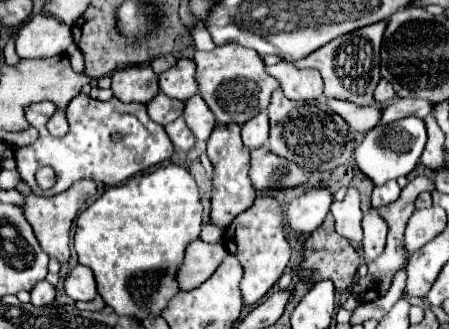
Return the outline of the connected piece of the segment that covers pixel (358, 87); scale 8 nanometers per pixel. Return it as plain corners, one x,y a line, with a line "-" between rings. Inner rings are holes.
381,21
381,23
361,27
359,31
341,35
339,39
333,39
331,43
323,45
319,51
313,51
307,59
293,61
293,65
300,69
315,67
325,81
325,97
345,99
355,105
369,105
373,101
373,91
381,79
379,77
379,49
381,49
385,25
387,21

